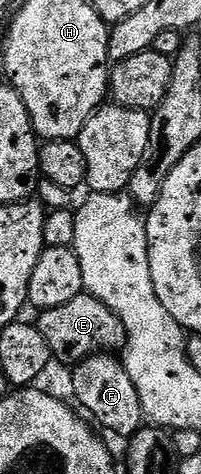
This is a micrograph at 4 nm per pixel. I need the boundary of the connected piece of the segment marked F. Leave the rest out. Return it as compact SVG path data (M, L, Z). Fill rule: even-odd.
M101 353L75 364L72 371L72 391L76 399L112 435L134 436L145 422L144 410L138 401L138 389L130 381L123 362L115 354Z

